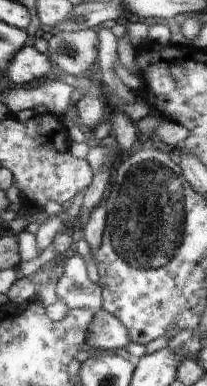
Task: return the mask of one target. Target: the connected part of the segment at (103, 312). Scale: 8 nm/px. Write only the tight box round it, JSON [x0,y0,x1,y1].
[87,308,130,352]

